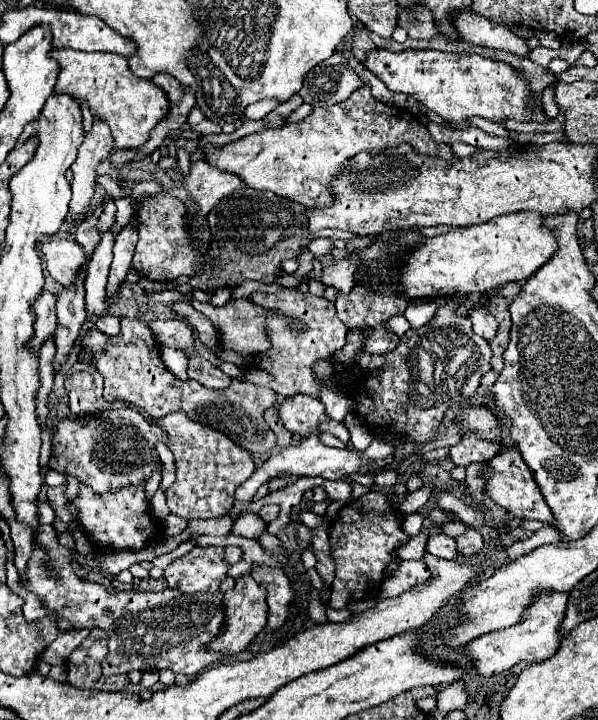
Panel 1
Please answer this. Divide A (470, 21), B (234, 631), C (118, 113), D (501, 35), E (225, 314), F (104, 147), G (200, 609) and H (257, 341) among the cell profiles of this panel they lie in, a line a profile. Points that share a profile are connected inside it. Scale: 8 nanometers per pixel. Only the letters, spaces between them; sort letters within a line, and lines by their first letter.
A D
B
C
E H
F
G

